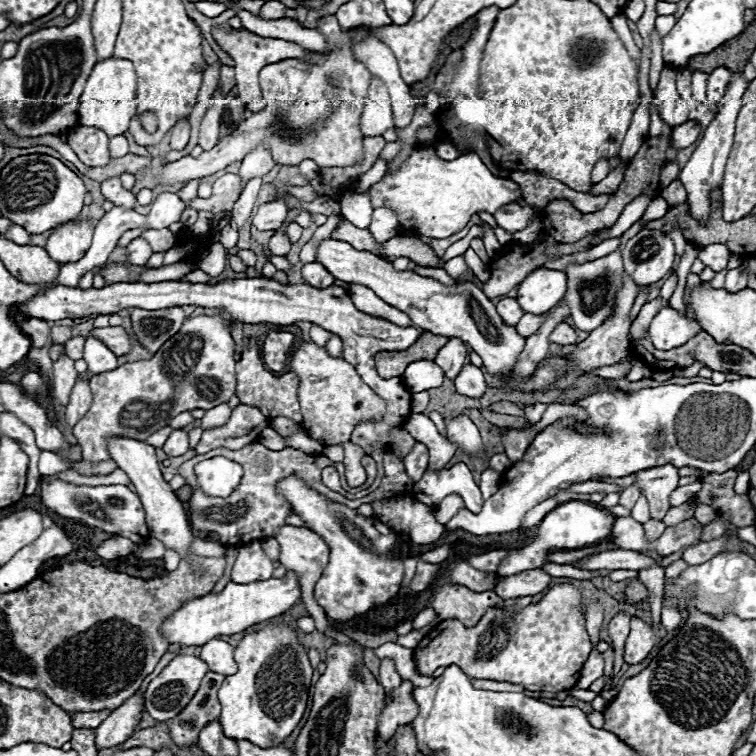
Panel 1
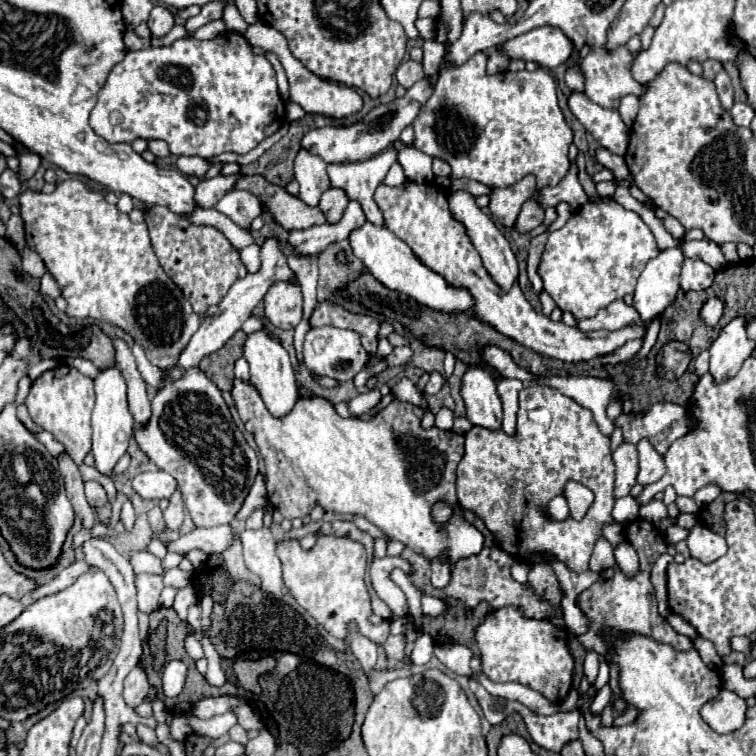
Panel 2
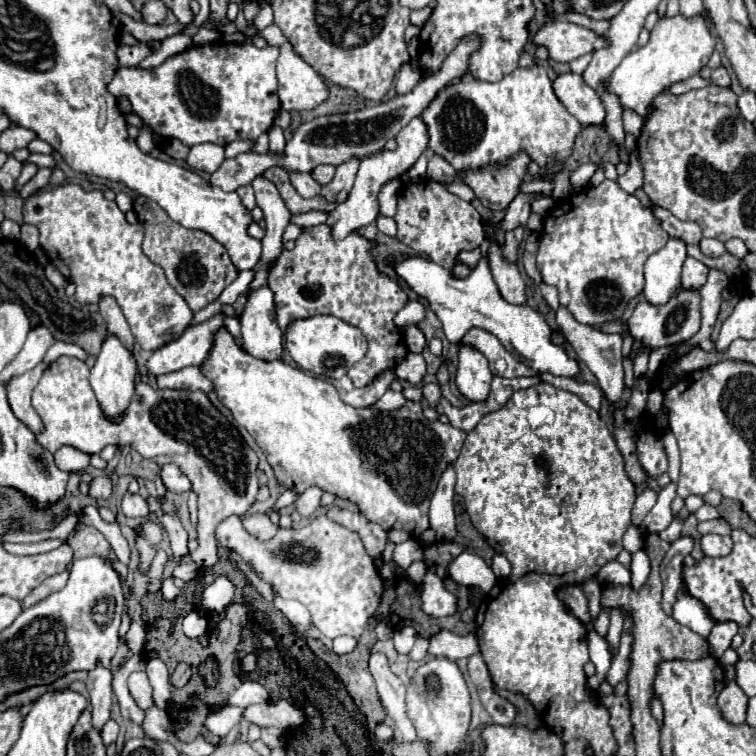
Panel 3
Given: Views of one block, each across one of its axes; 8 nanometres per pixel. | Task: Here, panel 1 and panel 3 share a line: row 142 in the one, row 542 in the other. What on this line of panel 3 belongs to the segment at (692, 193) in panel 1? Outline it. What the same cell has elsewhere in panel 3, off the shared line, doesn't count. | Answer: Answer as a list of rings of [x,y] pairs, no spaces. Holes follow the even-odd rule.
[[[706,534],[700,538],[700,548],[704,556],[726,556],[732,550],[732,538],[720,534]]]

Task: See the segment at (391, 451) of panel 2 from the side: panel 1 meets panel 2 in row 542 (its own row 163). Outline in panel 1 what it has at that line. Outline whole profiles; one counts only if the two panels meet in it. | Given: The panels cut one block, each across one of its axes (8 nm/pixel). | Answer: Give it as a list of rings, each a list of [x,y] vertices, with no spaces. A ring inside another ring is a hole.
[[[418,146],[396,172],[386,174],[378,184],[372,186],[370,196],[374,208],[390,206],[396,212],[400,232],[416,230],[428,238],[448,238],[464,230],[474,214],[496,214],[500,208],[504,208],[504,204],[518,202],[522,192],[520,186],[510,178],[494,176],[474,152],[446,162],[440,160],[434,150]]]

